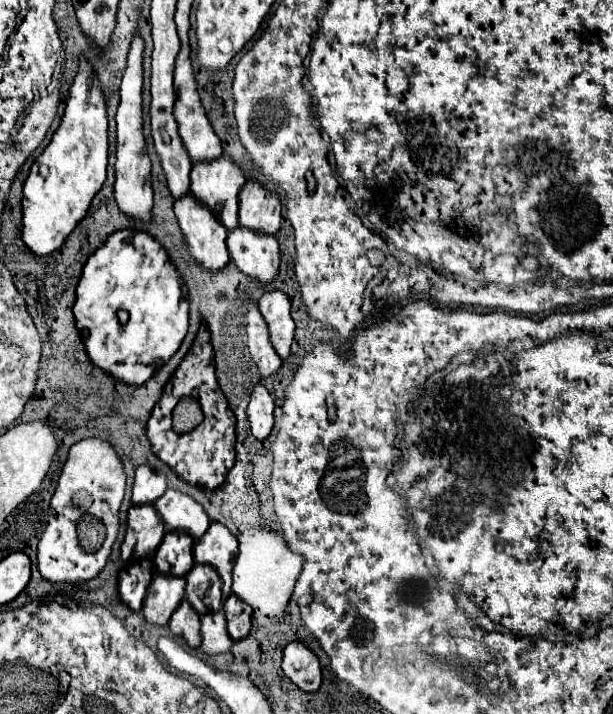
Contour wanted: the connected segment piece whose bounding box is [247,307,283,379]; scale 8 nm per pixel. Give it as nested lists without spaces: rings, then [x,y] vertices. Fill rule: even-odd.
[[[251,307],[247,313],[247,335],[249,335],[247,347],[251,351],[251,357],[257,365],[257,369],[259,369],[259,375],[265,379],[265,377],[277,373],[283,361],[277,357],[275,349],[271,347],[267,323],[263,321],[257,307]]]

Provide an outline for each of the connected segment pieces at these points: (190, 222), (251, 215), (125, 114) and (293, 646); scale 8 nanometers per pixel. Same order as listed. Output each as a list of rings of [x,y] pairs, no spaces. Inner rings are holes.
[[[191,193],[175,201],[175,215],[189,245],[191,257],[205,269],[223,269],[229,261],[225,245],[227,227],[211,213],[205,203],[199,203]]]
[[[251,179],[239,193],[239,225],[275,235],[281,225],[281,199]]]
[[[135,33],[129,53],[127,53],[127,69],[121,83],[121,103],[117,111],[117,163],[115,163],[115,201],[119,209],[131,217],[139,217],[143,221],[151,219],[153,207],[153,189],[151,189],[151,159],[147,155],[147,143],[143,137],[143,39]]]
[[[291,641],[285,647],[283,655],[283,671],[285,675],[303,691],[317,691],[321,685],[321,667],[319,659],[311,649],[307,649],[301,641]]]

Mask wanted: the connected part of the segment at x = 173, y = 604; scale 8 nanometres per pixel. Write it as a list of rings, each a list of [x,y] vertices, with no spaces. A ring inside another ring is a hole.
[[[157,573],[147,589],[143,601],[143,615],[149,623],[167,625],[171,613],[185,597],[185,577],[171,577]]]

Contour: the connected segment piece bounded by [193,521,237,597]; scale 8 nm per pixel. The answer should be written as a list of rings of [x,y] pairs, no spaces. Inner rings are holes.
[[[211,523],[211,529],[193,547],[195,563],[207,563],[217,569],[223,579],[223,597],[231,595],[231,571],[237,557],[237,539],[221,523]]]

